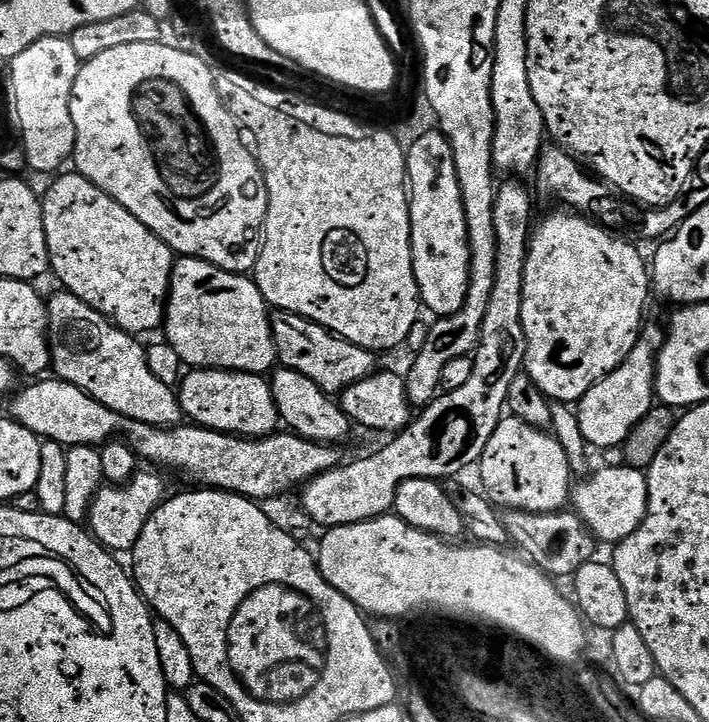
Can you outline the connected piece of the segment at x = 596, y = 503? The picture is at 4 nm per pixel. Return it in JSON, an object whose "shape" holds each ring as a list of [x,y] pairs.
{"shape":[[[627,466],[601,467],[599,471],[581,479],[575,485],[570,500],[573,505],[576,503],[574,512],[584,520],[596,540],[605,540],[609,546],[615,546],[640,528],[648,512],[648,477],[641,469]]]}

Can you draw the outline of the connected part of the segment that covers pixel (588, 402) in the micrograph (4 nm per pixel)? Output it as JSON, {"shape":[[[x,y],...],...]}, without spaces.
{"shape":[[[651,322],[640,329],[640,337],[630,354],[612,373],[602,378],[578,402],[580,430],[588,445],[601,450],[623,445],[630,430],[654,407],[656,391],[656,358],[664,344],[666,332]]]}

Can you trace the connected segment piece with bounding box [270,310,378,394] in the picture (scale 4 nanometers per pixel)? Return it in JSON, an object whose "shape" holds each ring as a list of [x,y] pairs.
{"shape":[[[276,310],[270,315],[270,326],[279,363],[283,367],[298,370],[298,374],[306,374],[306,378],[310,378],[310,382],[314,382],[324,392],[339,394],[354,382],[377,371],[377,353],[368,352],[354,342],[343,340],[335,332],[315,324],[313,320],[307,320],[305,316]]]}

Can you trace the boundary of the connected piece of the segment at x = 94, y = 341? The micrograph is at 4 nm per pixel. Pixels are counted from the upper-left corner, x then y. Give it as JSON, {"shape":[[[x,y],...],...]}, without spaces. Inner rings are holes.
{"shape":[[[59,290],[51,297],[47,297],[48,306],[48,332],[60,332],[60,350],[52,352],[51,371],[57,377],[74,386],[78,386],[86,394],[90,394],[102,406],[114,410],[131,420],[146,422],[155,428],[175,428],[185,423],[186,417],[180,397],[169,385],[158,382],[154,374],[150,374],[148,354],[145,345],[139,344],[137,337],[130,332],[124,332],[117,328],[111,320],[107,320],[98,310],[91,308],[82,298],[78,298],[72,292]]]}

